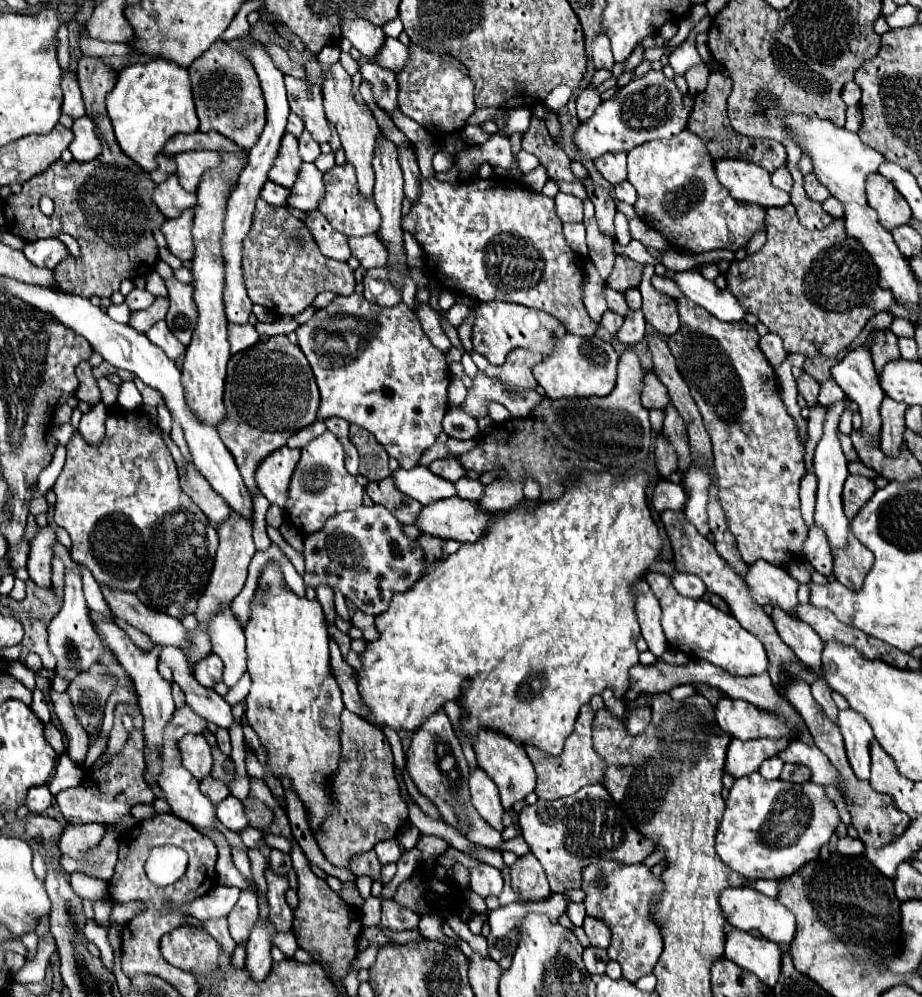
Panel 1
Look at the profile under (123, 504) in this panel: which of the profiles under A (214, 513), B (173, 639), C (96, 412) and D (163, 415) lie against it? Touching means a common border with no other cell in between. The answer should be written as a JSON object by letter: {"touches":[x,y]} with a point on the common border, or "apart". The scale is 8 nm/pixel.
{"A":{"touches":[195,503]},"B":{"touches":[140,600]},"C":{"touches":[104,435]},"D":{"touches":[158,427]}}

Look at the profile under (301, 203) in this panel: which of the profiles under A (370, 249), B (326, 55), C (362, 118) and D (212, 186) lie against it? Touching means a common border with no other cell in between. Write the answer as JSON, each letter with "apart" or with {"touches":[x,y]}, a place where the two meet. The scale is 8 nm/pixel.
{"A":"apart","B":"apart","C":"apart","D":"apart"}

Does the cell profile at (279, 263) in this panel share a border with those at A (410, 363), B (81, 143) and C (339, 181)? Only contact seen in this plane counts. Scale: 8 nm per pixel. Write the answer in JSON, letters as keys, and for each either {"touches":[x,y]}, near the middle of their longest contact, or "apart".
{"A":{"touches":[345,295]},"B":"apart","C":"apart"}

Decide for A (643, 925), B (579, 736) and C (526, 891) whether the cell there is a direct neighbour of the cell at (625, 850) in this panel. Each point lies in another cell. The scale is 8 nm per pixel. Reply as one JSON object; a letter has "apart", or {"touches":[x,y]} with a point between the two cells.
{"A":{"touches":[605,860]},"B":{"touches":[571,794]},"C":{"touches":[543,869]}}

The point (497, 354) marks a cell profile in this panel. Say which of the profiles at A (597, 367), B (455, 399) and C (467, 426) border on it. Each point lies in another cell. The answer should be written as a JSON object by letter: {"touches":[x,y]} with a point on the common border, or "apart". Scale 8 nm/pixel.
{"A":{"touches":[556,346]},"B":"apart","C":"apart"}

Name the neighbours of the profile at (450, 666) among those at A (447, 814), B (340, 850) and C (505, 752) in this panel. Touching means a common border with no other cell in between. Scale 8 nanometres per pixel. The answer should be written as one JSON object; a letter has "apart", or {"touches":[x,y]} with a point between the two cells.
{"A":{"touches":[427,719]},"B":{"touches":[372,724]},"C":{"touches":[499,733]}}

